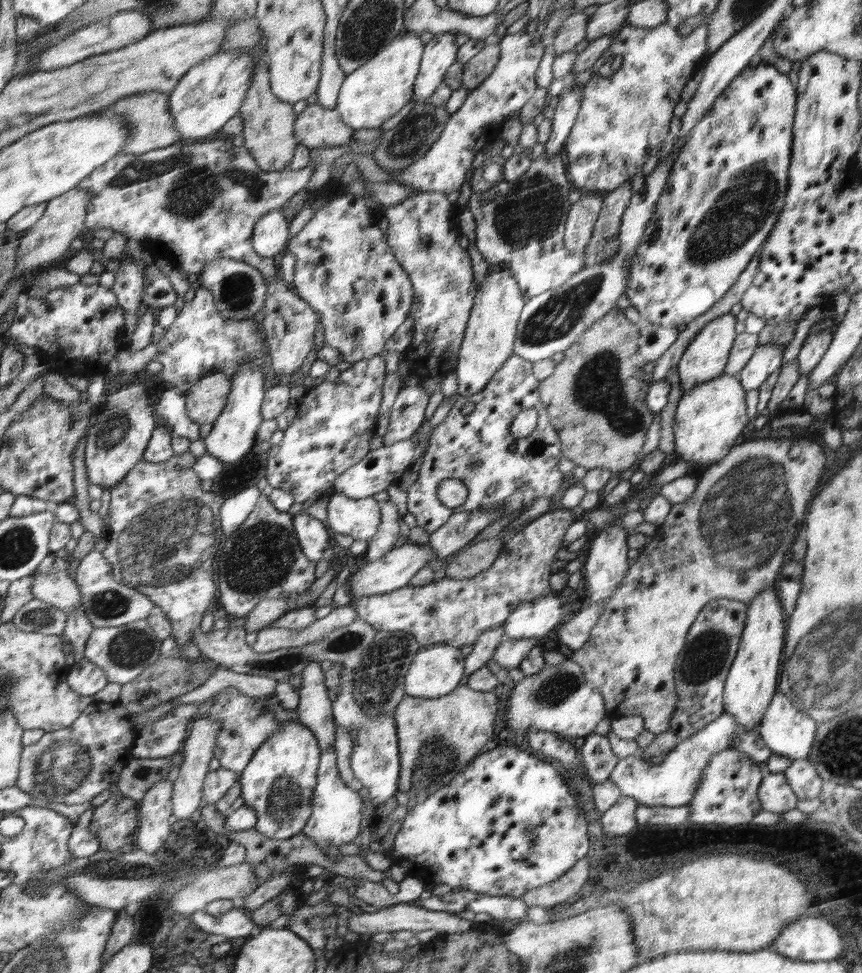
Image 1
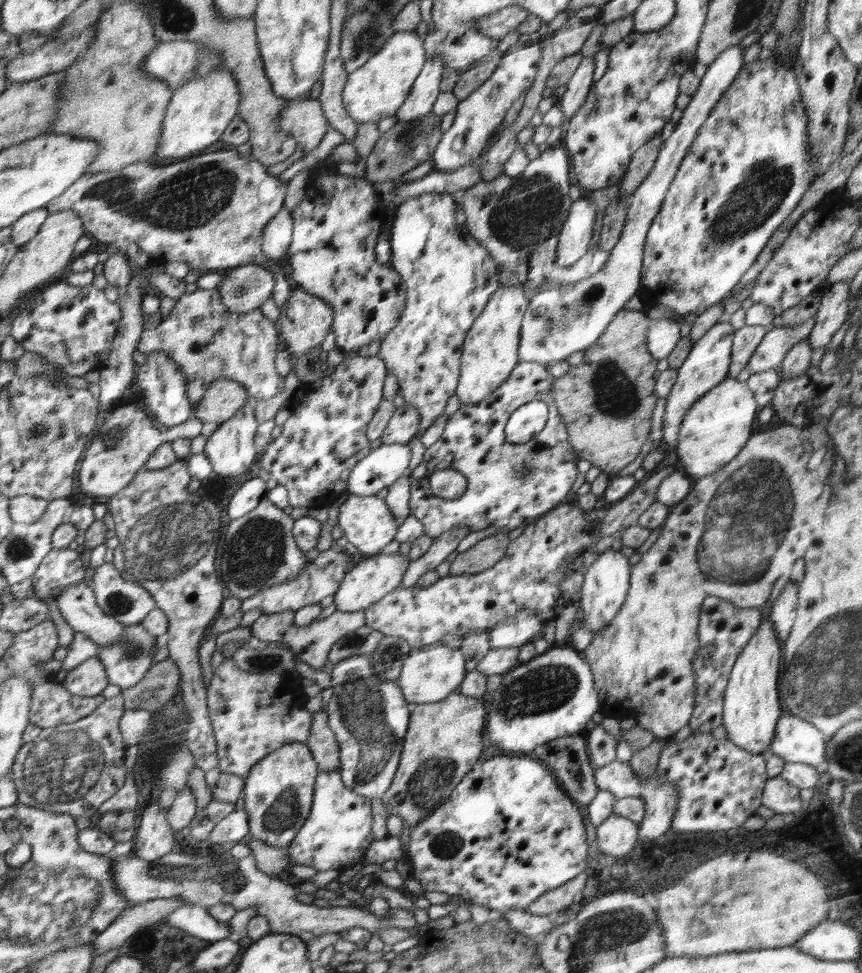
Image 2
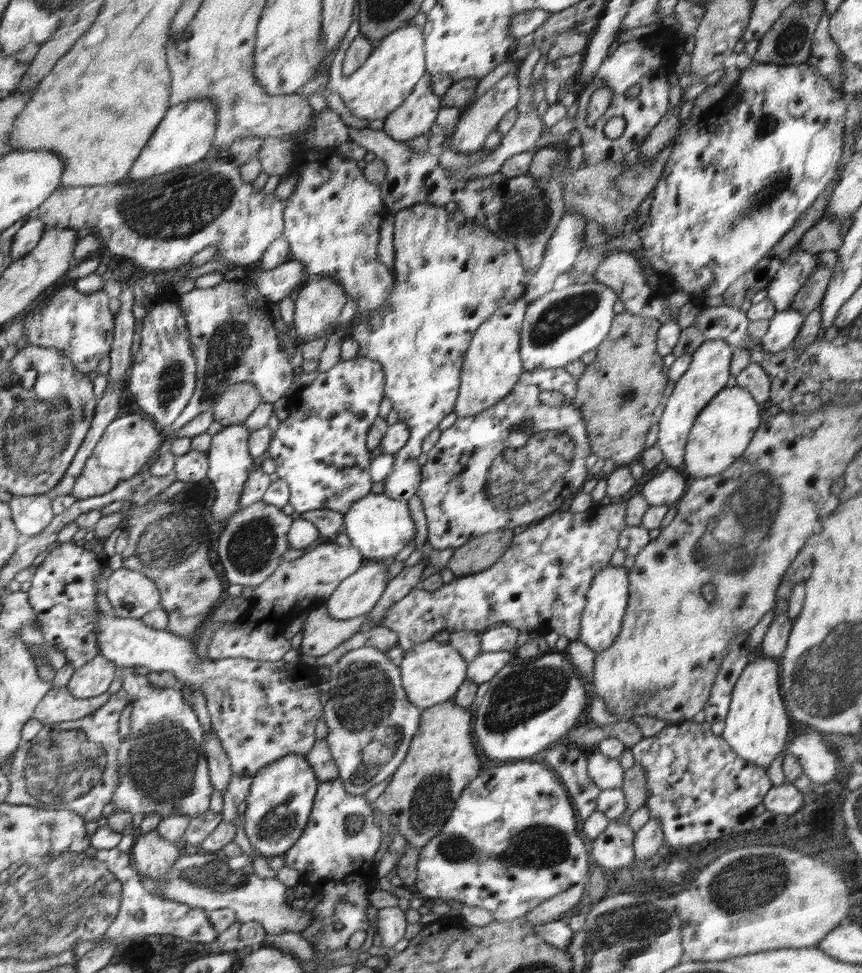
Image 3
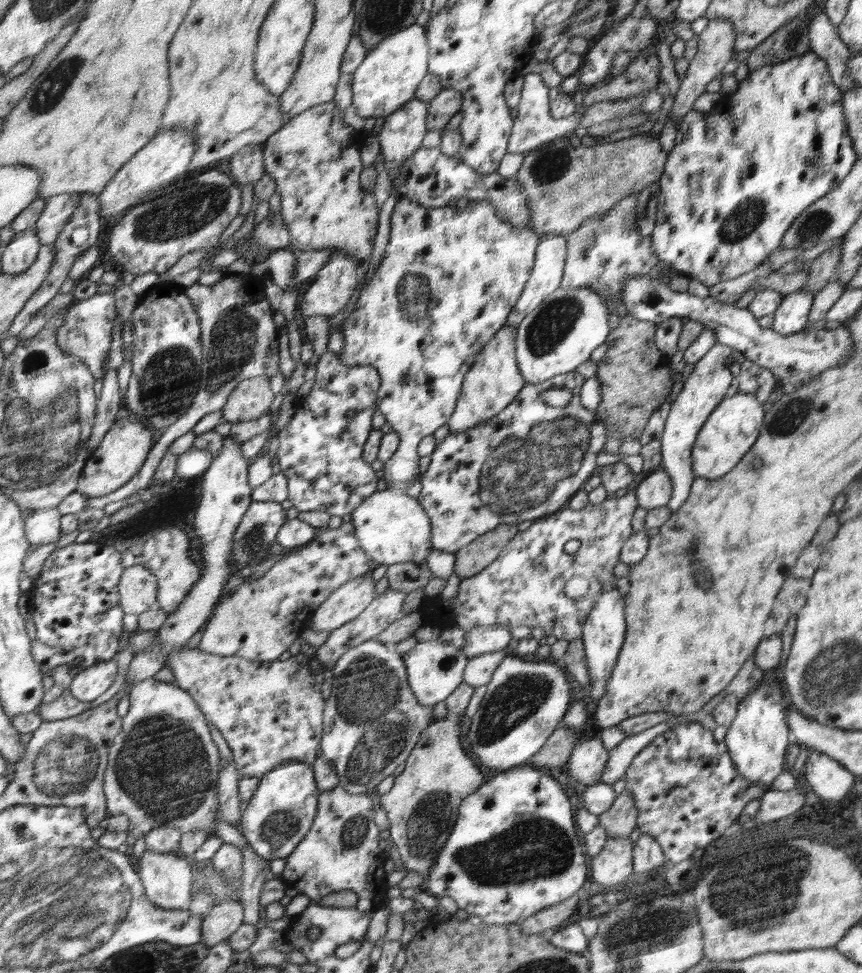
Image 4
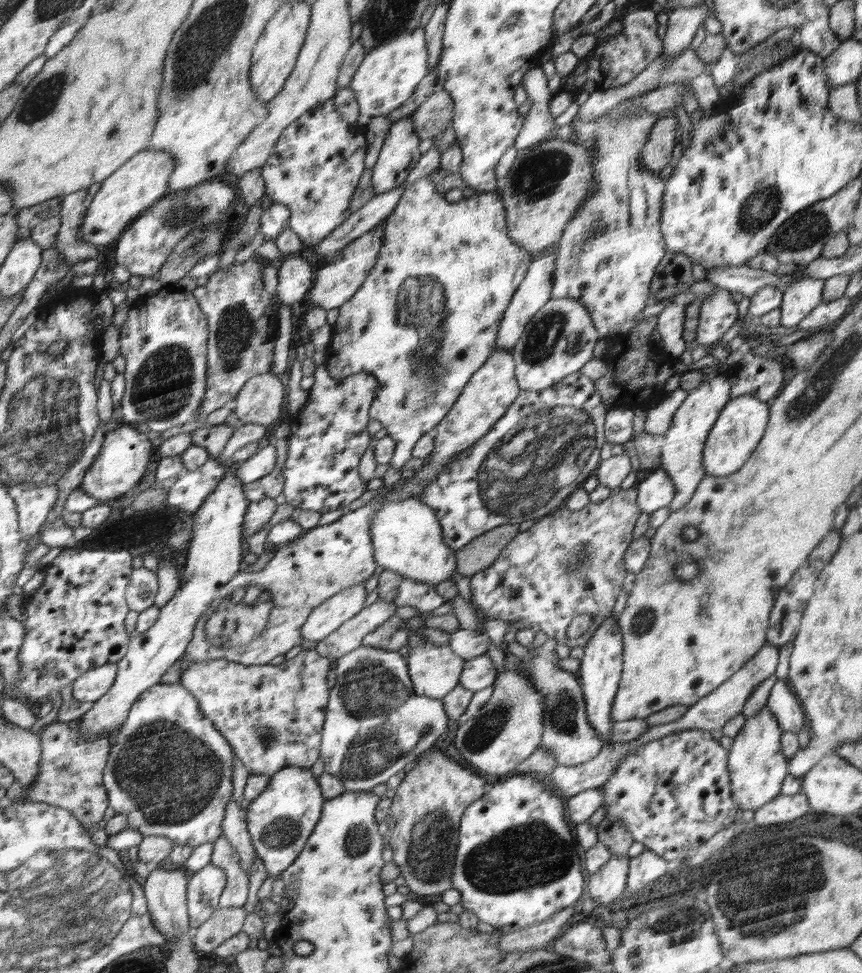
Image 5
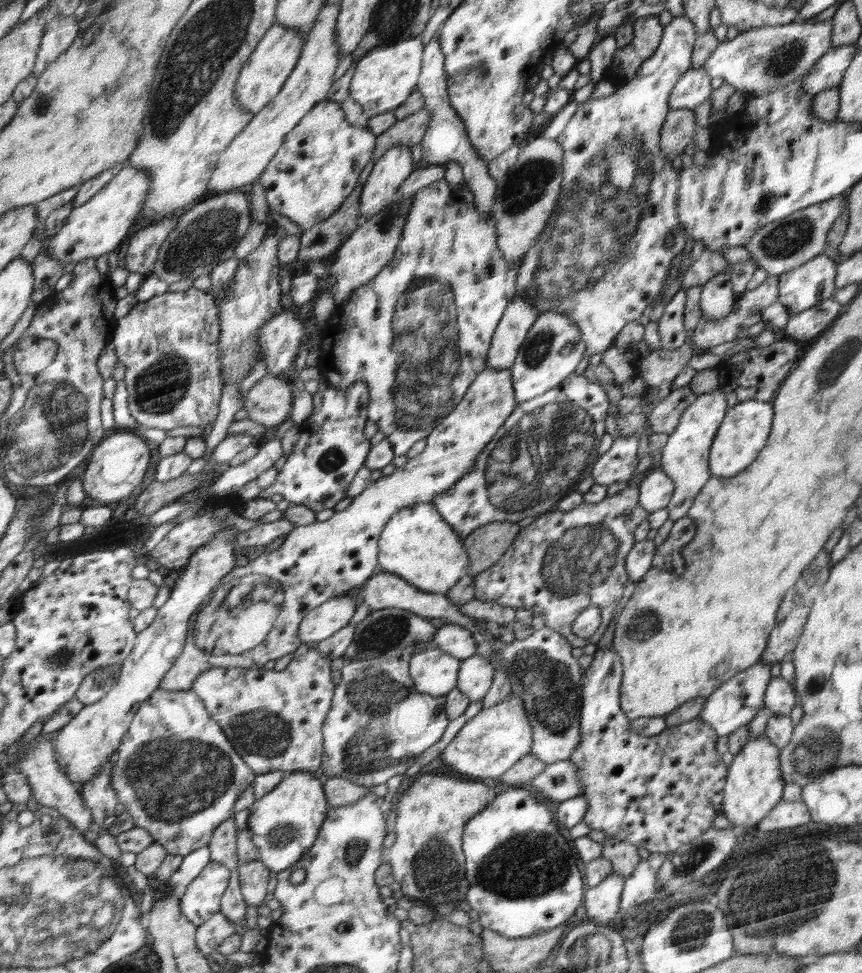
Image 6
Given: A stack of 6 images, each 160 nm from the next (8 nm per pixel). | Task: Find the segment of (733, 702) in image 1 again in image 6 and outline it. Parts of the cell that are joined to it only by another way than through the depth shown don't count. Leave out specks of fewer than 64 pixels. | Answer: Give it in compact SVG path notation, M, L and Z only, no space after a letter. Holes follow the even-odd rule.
M764 733L756 738L749 738L749 741L734 756L732 764L728 767L727 780L723 793L722 814L730 822L731 826L744 826L747 830L756 830L757 824L766 817L766 814L780 802L782 790L785 789L784 782L780 778L781 750Z

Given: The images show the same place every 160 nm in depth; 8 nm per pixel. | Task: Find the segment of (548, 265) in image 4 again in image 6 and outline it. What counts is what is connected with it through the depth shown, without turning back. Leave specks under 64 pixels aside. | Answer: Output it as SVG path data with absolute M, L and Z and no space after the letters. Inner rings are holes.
M518 297L507 305L506 312L495 330L486 368L509 369L514 364L520 345L525 342L530 327L537 317L535 304Z

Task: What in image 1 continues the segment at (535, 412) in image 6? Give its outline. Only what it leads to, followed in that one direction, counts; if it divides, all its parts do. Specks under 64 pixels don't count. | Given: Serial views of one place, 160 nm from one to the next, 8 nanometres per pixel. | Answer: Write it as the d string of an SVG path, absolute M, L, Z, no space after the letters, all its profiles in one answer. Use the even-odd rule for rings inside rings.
M513 354L500 366L500 368L494 373L490 382L482 388L481 391L478 391L476 394L471 394L467 398L463 396L459 396L456 399L456 402L452 405L450 412L446 415L446 418L431 432L431 437L429 438L429 444L423 454L422 465L420 470L418 470L419 475L418 479L410 486L407 490L408 501L407 501L407 510L410 514L415 516L417 526L420 526L424 532L427 532L429 535L436 530L439 530L440 526L444 524L452 516L452 514L456 514L457 512L462 511L475 511L476 509L491 509L494 507L498 509L499 512L503 512L503 516L508 516L512 514L512 512L516 512L516 510L520 510L522 506L528 506L528 504L533 504L536 498L552 498L553 494L560 494L560 486L564 486L564 482L568 482L571 475L567 472L564 474L564 470L560 470L560 457L562 454L562 442L560 440L560 435L554 426L551 425L549 421L549 416L546 410L546 407L539 401L539 386L542 384L542 381L537 379L534 375L534 366L533 362L530 362L528 359L522 358L520 355ZM465 401L474 402L474 410L470 412L468 415L462 415L460 413L460 409L464 406ZM525 408L535 408L538 413L538 422L536 428L524 438L514 438L511 433L511 426L513 420L516 418L516 415ZM447 478L459 478L467 488L467 499L457 506L456 508L447 507L443 502L440 502L440 499L437 495L438 485L443 480Z

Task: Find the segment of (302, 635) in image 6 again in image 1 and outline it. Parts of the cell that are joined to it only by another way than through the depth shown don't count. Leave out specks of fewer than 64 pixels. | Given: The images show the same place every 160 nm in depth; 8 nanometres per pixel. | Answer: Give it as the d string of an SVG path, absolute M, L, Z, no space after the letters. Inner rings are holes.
M407 542L400 548L394 548L391 552L388 552L382 559L374 560L372 563L366 562L360 569L353 570L347 583L347 589L351 591L353 600L392 593L407 586L408 582L422 568L427 567L428 562L434 558L436 557L429 543L420 546Z

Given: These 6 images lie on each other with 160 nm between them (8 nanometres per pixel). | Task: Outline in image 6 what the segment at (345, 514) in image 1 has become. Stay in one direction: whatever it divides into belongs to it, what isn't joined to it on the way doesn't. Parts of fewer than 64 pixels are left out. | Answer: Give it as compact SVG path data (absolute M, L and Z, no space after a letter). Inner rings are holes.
M430 502L400 509L384 525L382 536L379 538L378 564L378 572L399 575L424 592L446 595L449 588L467 575L471 558L455 528Z

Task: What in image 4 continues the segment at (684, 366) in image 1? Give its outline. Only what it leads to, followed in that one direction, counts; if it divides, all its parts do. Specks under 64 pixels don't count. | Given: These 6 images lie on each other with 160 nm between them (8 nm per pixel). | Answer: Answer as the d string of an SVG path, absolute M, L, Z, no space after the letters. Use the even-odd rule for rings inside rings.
M716 344L698 362L684 371L683 388L671 404L662 436L659 439L661 442L661 469L670 475L673 482L673 493L667 504L672 512L684 504L690 494L692 483L697 477L693 473L691 452L698 432L712 410L726 397L728 386L733 384L732 374L724 366L724 360L732 354L732 349L730 346Z

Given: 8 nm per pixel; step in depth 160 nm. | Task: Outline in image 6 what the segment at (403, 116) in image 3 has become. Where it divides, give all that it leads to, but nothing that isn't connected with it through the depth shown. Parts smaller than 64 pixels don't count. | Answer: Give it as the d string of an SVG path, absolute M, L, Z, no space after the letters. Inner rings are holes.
M393 146L375 162L364 189L360 193L359 218L368 218L379 211L414 172L411 147Z

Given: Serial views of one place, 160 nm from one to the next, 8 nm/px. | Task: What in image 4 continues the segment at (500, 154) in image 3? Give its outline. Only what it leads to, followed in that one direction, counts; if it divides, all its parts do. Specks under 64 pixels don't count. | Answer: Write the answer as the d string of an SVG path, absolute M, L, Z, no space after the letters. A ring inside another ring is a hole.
M526 74L522 76L522 90L521 100L518 106L518 116L514 118L514 126L508 138L507 153L527 153L531 150L537 149L542 144L557 137L568 136L572 130L576 130L581 122L583 112L586 107L579 106L572 115L562 118L554 119L549 111L549 88L545 86L542 76L540 74Z

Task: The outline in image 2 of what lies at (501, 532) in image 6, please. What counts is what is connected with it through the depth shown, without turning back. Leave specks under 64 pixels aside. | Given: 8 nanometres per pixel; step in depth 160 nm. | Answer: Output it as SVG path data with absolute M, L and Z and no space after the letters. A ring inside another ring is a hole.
M497 533L486 537L454 558L449 575L462 577L484 573L506 556L510 545L511 541L507 533Z

